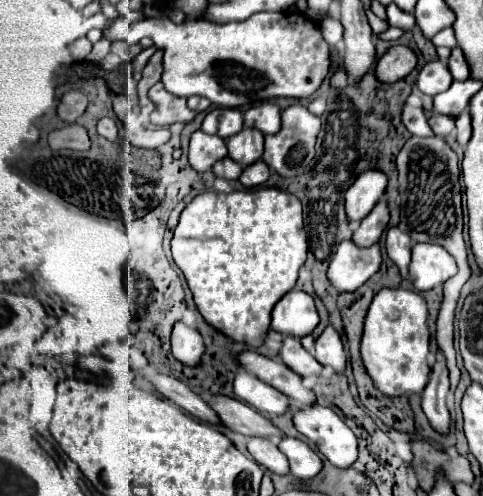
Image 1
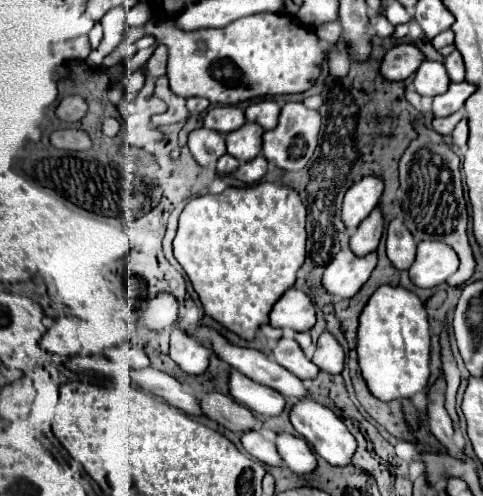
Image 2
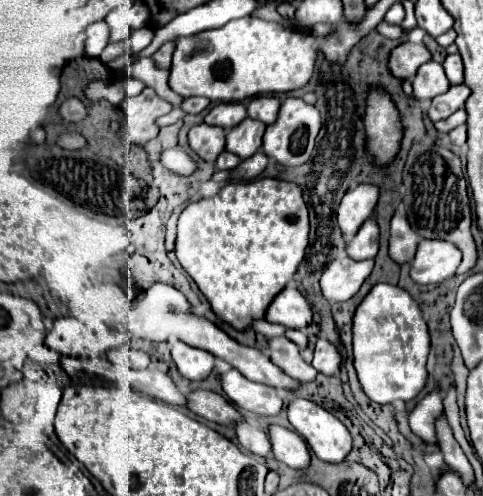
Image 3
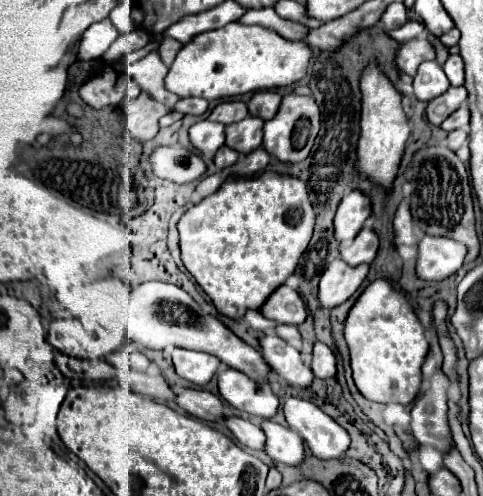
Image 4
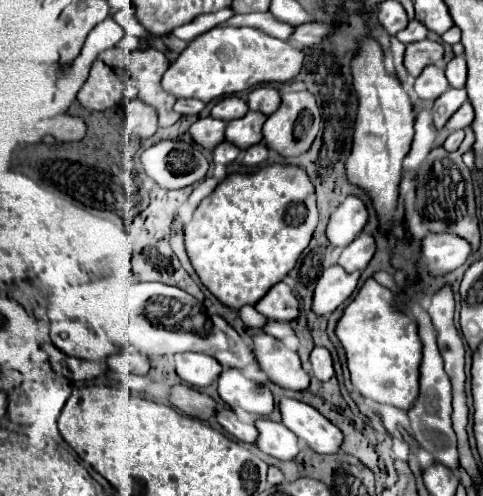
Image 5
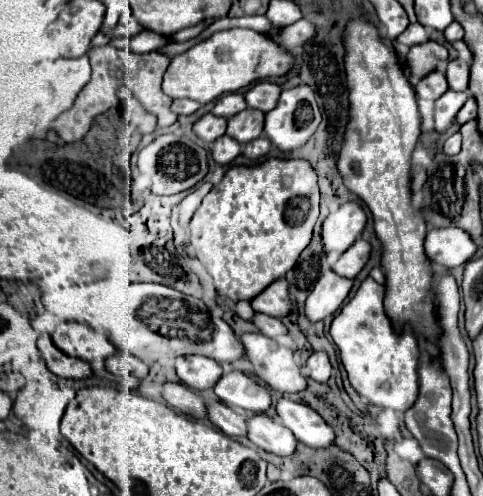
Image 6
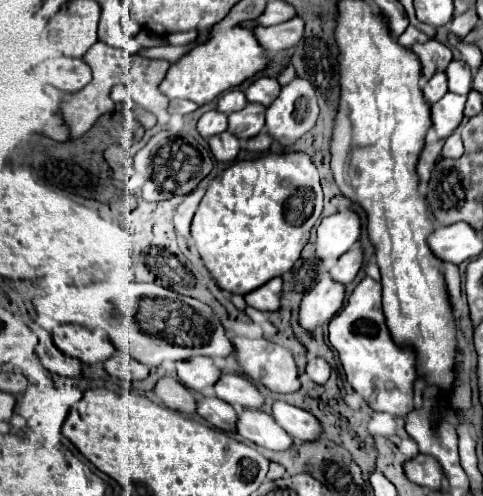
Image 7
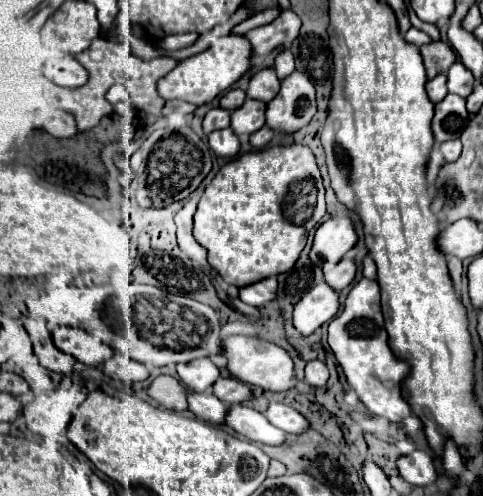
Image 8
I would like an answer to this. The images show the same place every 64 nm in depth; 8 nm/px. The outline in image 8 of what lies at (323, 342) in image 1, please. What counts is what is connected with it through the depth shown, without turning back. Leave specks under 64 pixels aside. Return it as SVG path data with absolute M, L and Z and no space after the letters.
M310 360L306 364L306 380L312 386L324 386L328 382L328 368L322 360Z

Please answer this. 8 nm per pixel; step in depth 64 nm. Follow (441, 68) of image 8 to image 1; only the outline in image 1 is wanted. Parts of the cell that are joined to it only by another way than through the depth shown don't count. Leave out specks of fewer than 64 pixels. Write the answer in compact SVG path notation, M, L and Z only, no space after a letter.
M392 46L376 64L380 82L398 82L416 68L416 54L408 46Z

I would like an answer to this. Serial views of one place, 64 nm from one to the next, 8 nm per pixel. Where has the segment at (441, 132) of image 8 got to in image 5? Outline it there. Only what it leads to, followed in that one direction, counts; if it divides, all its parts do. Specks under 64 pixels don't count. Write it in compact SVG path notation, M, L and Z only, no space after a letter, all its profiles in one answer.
M448 88L432 106L432 118L434 118L434 126L442 128L446 124L446 120L466 102L466 90L456 90L456 88Z

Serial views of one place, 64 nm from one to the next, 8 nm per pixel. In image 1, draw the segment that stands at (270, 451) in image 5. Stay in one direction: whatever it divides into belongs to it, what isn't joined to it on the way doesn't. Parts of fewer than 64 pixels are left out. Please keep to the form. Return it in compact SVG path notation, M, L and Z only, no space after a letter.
M286 436L278 444L278 448L288 456L292 476L296 476L300 480L308 480L308 478L314 478L322 470L320 456L306 442Z

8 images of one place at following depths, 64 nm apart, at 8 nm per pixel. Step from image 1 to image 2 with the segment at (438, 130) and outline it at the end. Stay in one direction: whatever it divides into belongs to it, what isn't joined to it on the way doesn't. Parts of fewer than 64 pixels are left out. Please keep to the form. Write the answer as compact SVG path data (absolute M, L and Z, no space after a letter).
M456 112L456 114L452 114L452 116L444 116L444 118L434 118L434 120L432 120L432 128L434 128L438 134L448 136L448 134L452 134L452 130L454 130L454 126L460 122L460 118L462 118L462 112Z

